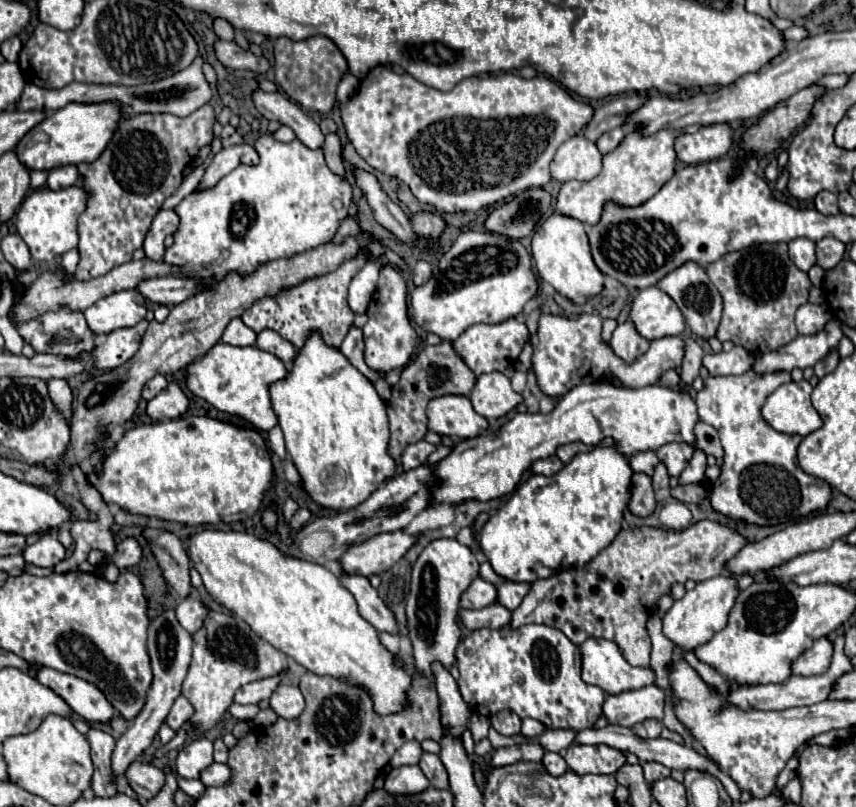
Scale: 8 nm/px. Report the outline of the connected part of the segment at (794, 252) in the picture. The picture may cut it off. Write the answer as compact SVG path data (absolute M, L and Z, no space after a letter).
M795 238L789 242L789 256L793 258L795 266L803 272L809 272L811 266L815 266L815 242L809 238Z

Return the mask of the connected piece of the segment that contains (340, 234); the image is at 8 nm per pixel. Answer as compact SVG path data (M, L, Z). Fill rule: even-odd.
M345 218L343 222L341 222L341 226L337 228L337 234L335 234L335 238L331 240L333 244L341 244L345 238L359 238L361 236L361 228L359 228L359 224L353 220L353 218Z

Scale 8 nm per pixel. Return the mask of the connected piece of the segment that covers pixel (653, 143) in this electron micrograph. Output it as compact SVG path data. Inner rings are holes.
M689 126L685 130L659 130L649 138L641 138L637 132L629 132L625 140L607 156L603 156L603 170L597 178L589 182L565 182L557 196L555 210L561 216L575 218L583 224L595 226L601 220L601 210L605 210L605 202L613 202L615 206L641 206L661 190L661 186L675 172L675 150L673 140L683 132L695 132L699 126Z

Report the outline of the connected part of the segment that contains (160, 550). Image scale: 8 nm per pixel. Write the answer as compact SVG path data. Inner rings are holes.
M145 530L145 536L153 544L153 552L163 568L163 576L179 600L185 600L191 594L191 580L189 580L189 556L185 542L179 540L175 534L165 530Z

